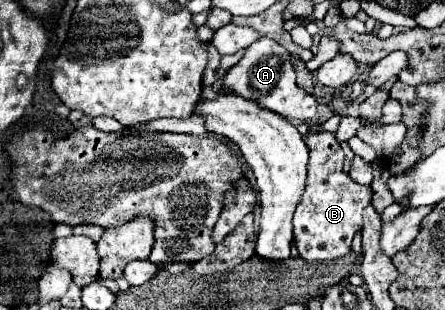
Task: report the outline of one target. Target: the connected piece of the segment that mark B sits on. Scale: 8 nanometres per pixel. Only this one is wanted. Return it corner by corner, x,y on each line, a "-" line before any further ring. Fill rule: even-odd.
334,133
306,135
309,149
308,179
300,205
294,213
294,243
306,261
330,261
344,257
350,251
352,237
362,229
362,211
372,199
368,185
358,185
350,175
342,173
344,151

